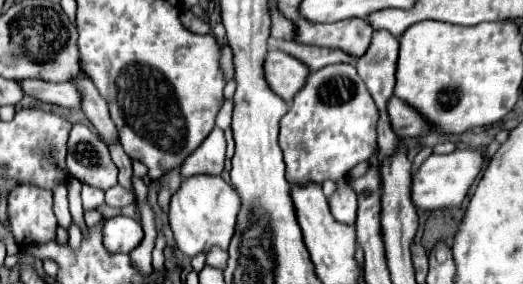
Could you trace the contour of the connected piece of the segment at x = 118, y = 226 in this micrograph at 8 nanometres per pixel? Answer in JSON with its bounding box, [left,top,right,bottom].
[104,216,142,254]

